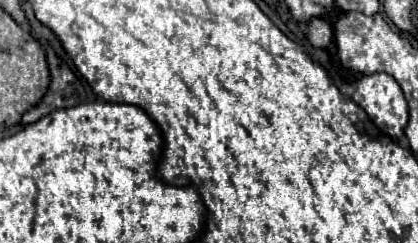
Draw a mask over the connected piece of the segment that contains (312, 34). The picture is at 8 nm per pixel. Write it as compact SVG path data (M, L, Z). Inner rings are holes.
M315 17L307 23L307 39L313 47L329 47L333 43L334 32L330 22L321 17Z

